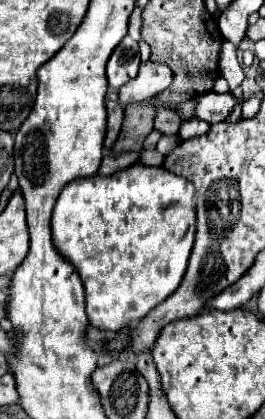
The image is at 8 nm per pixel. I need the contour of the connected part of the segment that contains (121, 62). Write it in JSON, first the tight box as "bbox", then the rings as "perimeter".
{"bbox":[107,35,139,89],"perimeter":[[[129,35],[113,49],[107,61],[107,79],[113,89],[119,89],[123,83],[133,79],[139,69],[139,47]]]}

